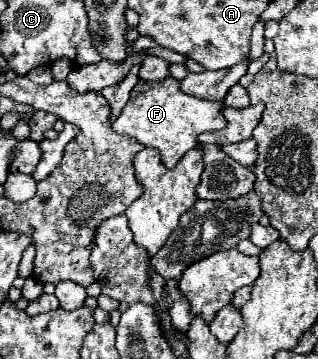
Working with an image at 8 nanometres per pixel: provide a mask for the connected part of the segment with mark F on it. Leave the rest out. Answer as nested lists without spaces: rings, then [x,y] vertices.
[[[167,77],[165,81],[159,83],[139,81],[131,91],[131,99],[127,101],[121,115],[111,127],[119,135],[133,137],[141,145],[157,149],[161,153],[163,165],[173,169],[189,149],[197,147],[199,133],[217,131],[225,127],[225,117],[221,117],[221,107],[223,105],[217,101],[205,101],[181,93],[179,81],[173,77]]]

